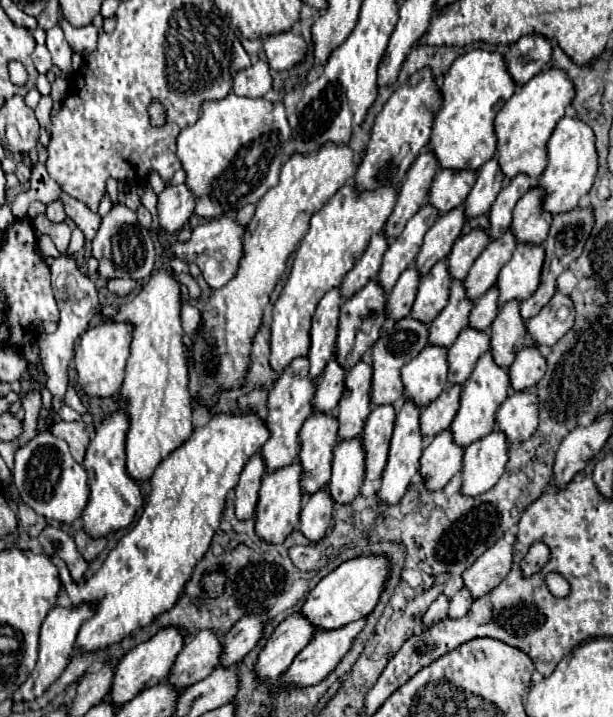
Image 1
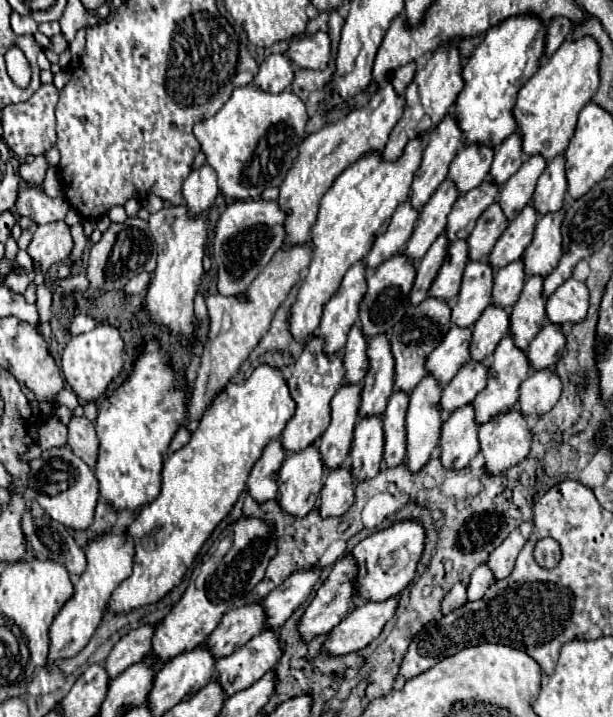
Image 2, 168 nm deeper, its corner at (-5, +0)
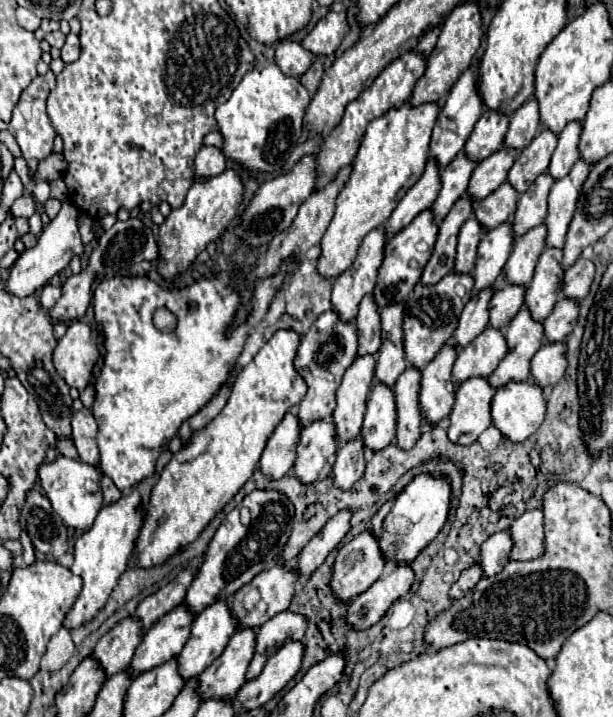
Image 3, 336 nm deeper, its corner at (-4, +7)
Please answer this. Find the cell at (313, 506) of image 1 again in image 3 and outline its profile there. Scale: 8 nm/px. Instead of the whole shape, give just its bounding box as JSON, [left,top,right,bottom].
[334,436,364,490]

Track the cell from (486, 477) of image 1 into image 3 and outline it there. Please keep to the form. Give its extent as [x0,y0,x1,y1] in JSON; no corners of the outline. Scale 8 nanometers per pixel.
[492,382,546,442]

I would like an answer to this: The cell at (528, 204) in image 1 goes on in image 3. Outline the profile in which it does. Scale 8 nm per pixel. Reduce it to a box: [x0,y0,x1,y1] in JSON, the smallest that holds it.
[548,122,582,180]

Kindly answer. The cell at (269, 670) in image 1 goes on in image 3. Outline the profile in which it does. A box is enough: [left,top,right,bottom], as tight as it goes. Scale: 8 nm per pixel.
[332,530,386,600]

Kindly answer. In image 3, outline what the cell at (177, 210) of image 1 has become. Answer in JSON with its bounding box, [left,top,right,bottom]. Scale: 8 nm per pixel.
[196,146,226,176]

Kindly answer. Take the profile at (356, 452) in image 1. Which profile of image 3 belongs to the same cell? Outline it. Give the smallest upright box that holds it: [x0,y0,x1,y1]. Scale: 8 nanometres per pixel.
[362,382,396,450]

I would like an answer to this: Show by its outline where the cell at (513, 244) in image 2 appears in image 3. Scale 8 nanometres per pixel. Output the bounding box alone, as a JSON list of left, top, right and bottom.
[512,172,554,236]

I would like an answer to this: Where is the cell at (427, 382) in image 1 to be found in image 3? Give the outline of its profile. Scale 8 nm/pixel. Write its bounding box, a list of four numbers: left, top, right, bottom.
[454,288,494,346]

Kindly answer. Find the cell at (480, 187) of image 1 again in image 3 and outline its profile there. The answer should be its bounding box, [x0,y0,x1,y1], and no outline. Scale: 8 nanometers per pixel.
[504,96,540,150]

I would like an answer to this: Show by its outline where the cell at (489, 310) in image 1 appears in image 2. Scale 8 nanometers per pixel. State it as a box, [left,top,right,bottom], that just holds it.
[493,261,525,309]

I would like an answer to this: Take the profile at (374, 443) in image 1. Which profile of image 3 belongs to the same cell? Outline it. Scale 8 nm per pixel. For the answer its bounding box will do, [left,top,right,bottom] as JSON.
[394,366,424,450]

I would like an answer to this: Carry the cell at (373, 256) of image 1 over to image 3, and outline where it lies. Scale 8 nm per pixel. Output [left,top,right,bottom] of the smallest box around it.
[386,158,440,234]

